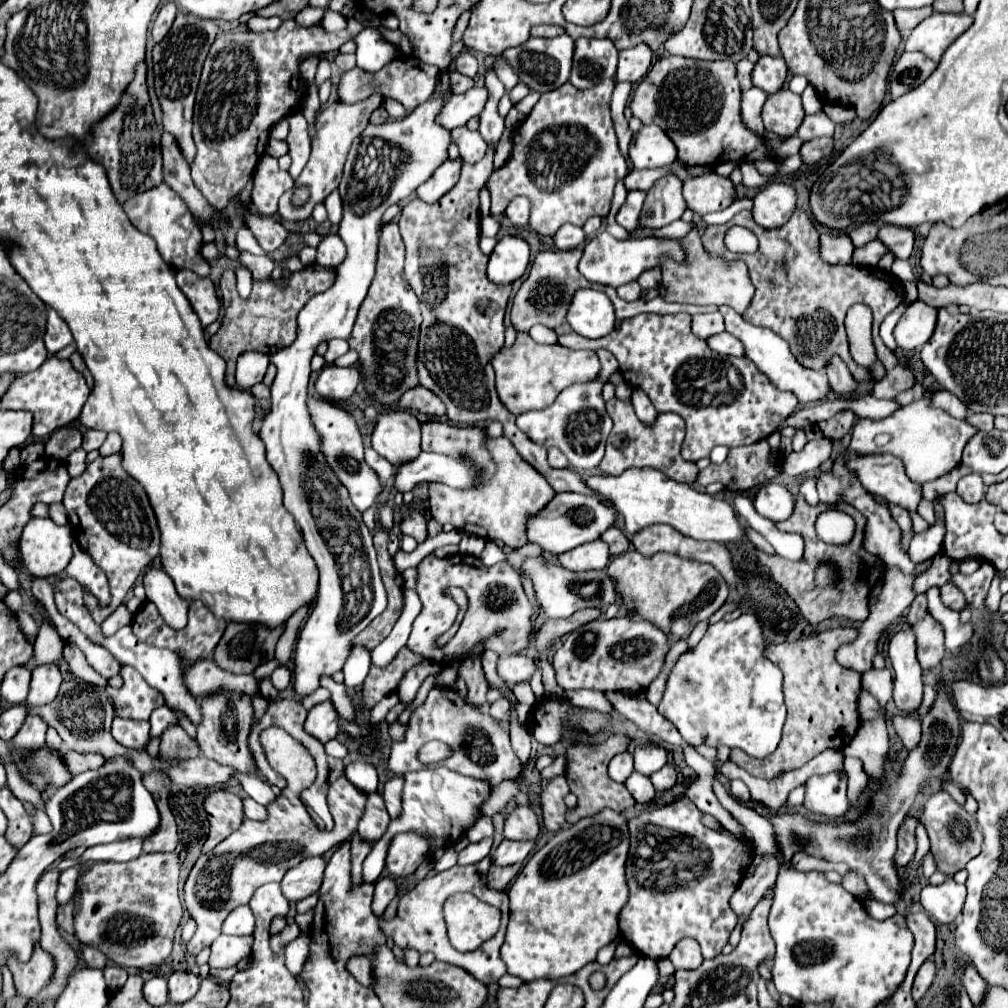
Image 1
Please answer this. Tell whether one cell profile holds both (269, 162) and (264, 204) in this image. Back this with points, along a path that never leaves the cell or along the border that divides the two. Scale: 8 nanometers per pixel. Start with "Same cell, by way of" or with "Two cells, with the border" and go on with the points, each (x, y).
Same cell, by way of (265, 180)

